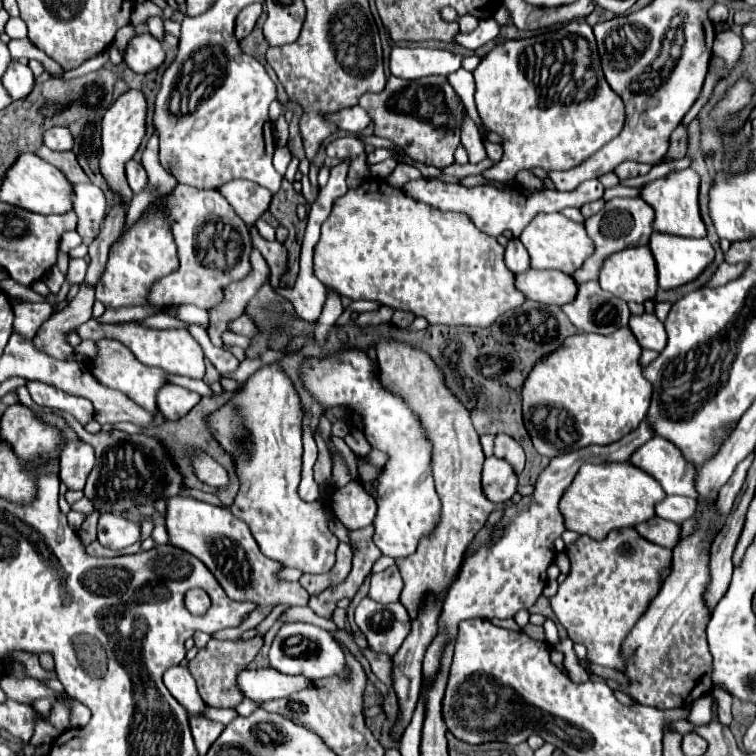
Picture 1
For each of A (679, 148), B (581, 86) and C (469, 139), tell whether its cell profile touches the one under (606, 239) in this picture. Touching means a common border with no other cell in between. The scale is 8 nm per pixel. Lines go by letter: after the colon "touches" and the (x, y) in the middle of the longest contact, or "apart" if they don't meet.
A: apart
B: apart
C: apart

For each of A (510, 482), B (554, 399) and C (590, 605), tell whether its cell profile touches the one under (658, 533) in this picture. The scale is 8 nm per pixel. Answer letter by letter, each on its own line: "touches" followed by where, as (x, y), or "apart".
A: apart
B: apart
C: touches (650, 540)

